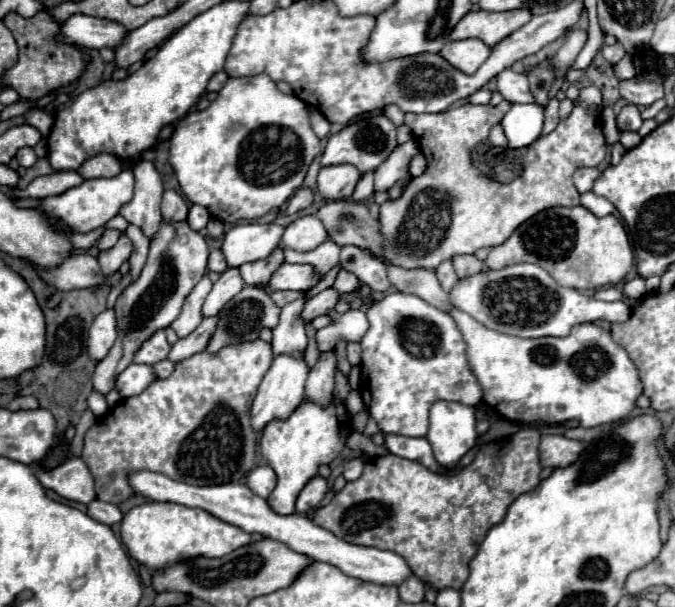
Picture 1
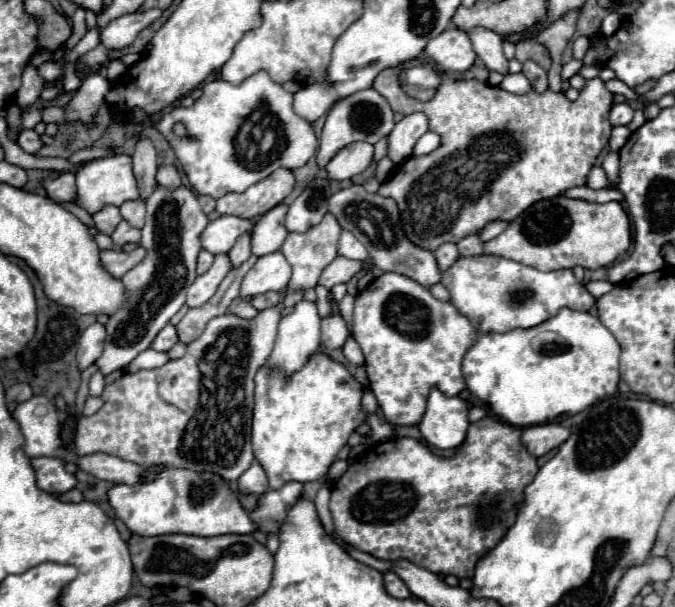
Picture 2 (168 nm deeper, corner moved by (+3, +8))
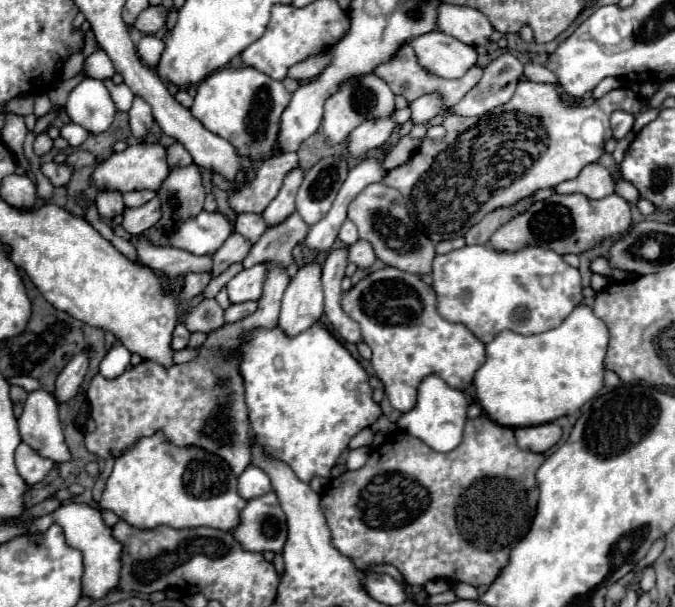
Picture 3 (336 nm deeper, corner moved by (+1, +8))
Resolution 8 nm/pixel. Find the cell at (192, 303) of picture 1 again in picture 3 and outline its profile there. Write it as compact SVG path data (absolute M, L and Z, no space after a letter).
M233 233L225 243L223 247L213 255L213 277L217 277L219 273L223 273L231 263L237 263L237 261L243 261L247 257L247 253L251 251L253 243L247 241L243 235L239 233Z

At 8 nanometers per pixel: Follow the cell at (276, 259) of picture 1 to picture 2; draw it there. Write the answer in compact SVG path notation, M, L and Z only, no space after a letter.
M281 203L271 211L267 211L263 219L255 223L255 235L251 243L251 253L255 257L263 257L267 253L275 253L281 249L283 239L287 237L287 229L283 223L285 213L287 213L287 205Z

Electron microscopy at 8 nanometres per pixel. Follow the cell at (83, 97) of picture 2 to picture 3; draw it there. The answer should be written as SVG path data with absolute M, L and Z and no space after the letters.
M85 77L67 97L65 111L73 123L79 123L89 133L103 133L113 123L117 113L115 103L103 81Z

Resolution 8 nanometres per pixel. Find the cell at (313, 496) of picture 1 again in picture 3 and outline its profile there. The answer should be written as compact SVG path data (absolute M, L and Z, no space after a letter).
M271 491L263 497L247 501L239 515L239 525L231 533L245 551L283 553L287 523L277 495Z

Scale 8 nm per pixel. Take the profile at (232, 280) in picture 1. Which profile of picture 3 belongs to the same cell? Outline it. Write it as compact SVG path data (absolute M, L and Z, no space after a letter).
M239 213L237 215L235 231L245 235L251 243L255 243L263 235L265 229L267 229L267 225L265 225L263 215L259 215L259 213Z

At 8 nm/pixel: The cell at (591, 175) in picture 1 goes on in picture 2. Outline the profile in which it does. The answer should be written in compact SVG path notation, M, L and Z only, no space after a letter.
M599 165L591 167L591 171L589 171L589 175L587 175L587 187L591 187L591 189L609 187L609 181L607 181L607 175L605 175L603 167L599 167Z

